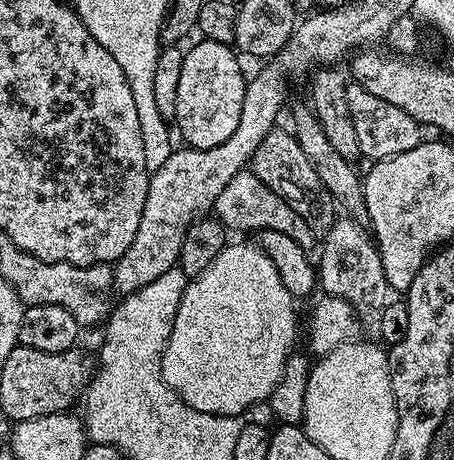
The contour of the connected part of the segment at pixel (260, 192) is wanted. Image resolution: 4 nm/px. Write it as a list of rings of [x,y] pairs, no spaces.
[[[251,168],[243,169],[238,175],[234,175],[234,179],[230,179],[230,183],[226,183],[226,188],[218,194],[214,216],[232,231],[282,231],[282,235],[290,235],[290,239],[294,239],[294,243],[298,243],[306,251],[311,250],[311,245],[315,241],[317,244],[318,241],[317,234],[312,233],[310,227],[306,227],[302,215],[298,215],[298,211],[293,211],[286,199],[274,195],[274,191],[270,191],[270,187],[266,187],[266,183],[262,183],[262,179],[258,179],[258,175],[252,172]]]

